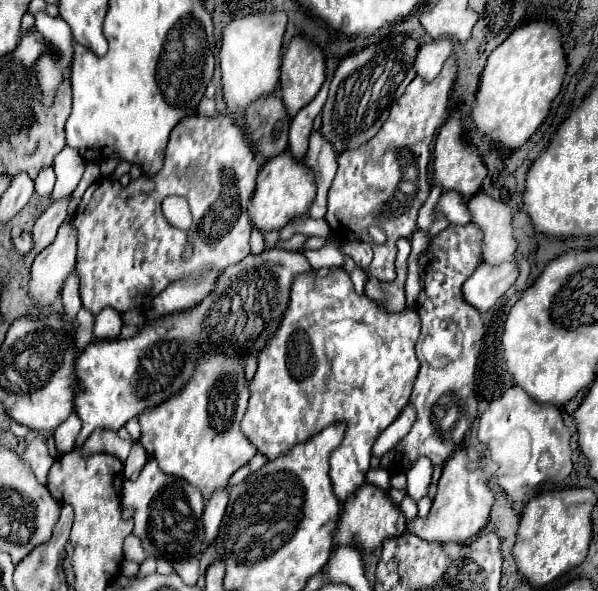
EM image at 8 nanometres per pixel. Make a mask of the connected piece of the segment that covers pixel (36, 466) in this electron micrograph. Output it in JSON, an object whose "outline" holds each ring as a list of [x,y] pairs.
{"outline":[[[37,436],[33,442],[27,444],[21,456],[23,456],[23,462],[29,466],[29,470],[35,474],[35,478],[39,480],[39,484],[45,484],[49,468],[55,462],[55,458],[49,454],[45,438]]]}

